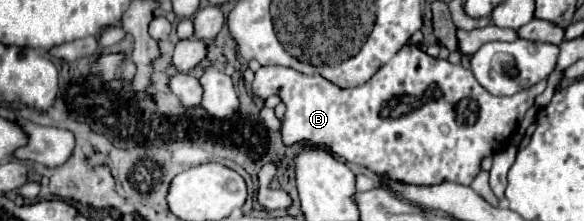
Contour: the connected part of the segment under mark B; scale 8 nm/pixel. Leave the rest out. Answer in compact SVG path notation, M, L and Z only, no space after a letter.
M412 43L404 45L372 79L352 89L340 89L320 75L304 75L288 67L260 67L252 81L256 97L266 99L278 95L286 105L280 129L286 145L322 145L348 163L362 165L386 179L412 185L436 185L444 181L470 185L480 173L482 159L494 155L510 141L524 113L544 89L546 81L540 81L512 97L496 97L476 81L470 69L452 65L446 59L430 57Z

